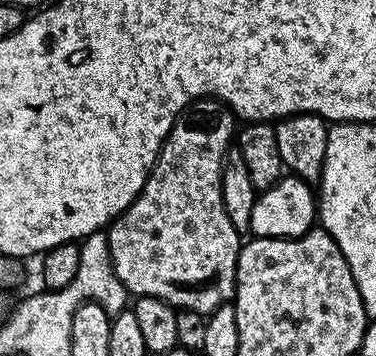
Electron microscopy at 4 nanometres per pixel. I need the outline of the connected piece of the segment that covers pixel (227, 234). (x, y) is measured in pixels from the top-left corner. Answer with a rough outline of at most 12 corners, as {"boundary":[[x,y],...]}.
{"boundary":[[181,112],[108,224],[130,296],[208,317],[237,290],[235,116]]}

